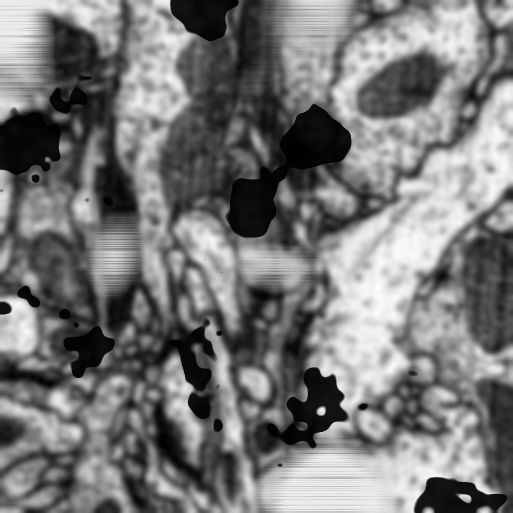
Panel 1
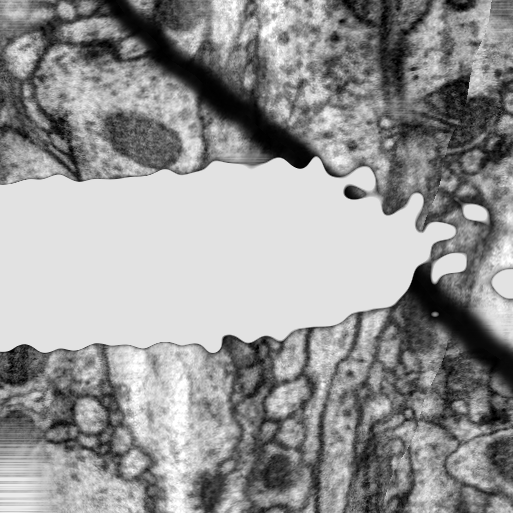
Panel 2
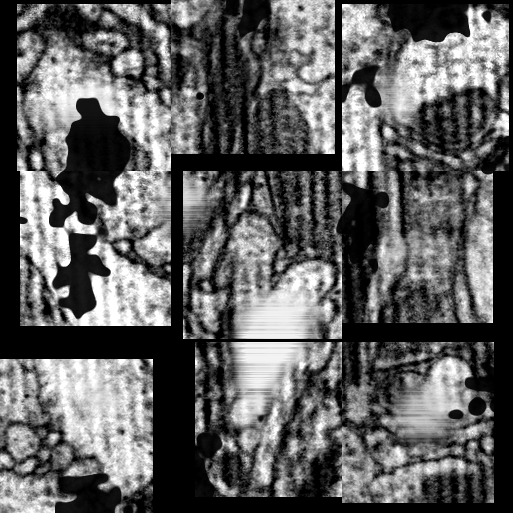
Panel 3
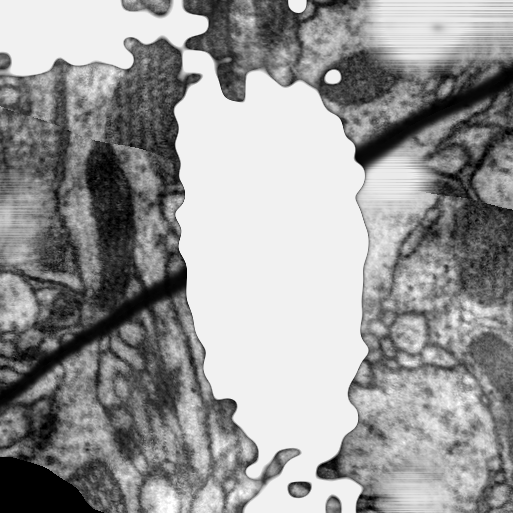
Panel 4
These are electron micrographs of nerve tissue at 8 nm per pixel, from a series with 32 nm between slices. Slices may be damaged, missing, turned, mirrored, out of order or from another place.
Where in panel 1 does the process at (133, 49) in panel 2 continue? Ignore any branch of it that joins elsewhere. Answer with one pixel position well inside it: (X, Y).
(385, 1)

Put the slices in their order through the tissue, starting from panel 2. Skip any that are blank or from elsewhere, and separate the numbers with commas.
2, 4, 3, 1

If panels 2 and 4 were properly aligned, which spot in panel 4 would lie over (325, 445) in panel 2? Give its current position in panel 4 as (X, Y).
(193, 374)

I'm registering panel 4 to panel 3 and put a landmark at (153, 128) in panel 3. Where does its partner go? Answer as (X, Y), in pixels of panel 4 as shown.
(320, 43)

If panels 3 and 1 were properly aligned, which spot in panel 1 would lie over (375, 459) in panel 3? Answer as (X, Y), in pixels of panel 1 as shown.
(79, 405)

